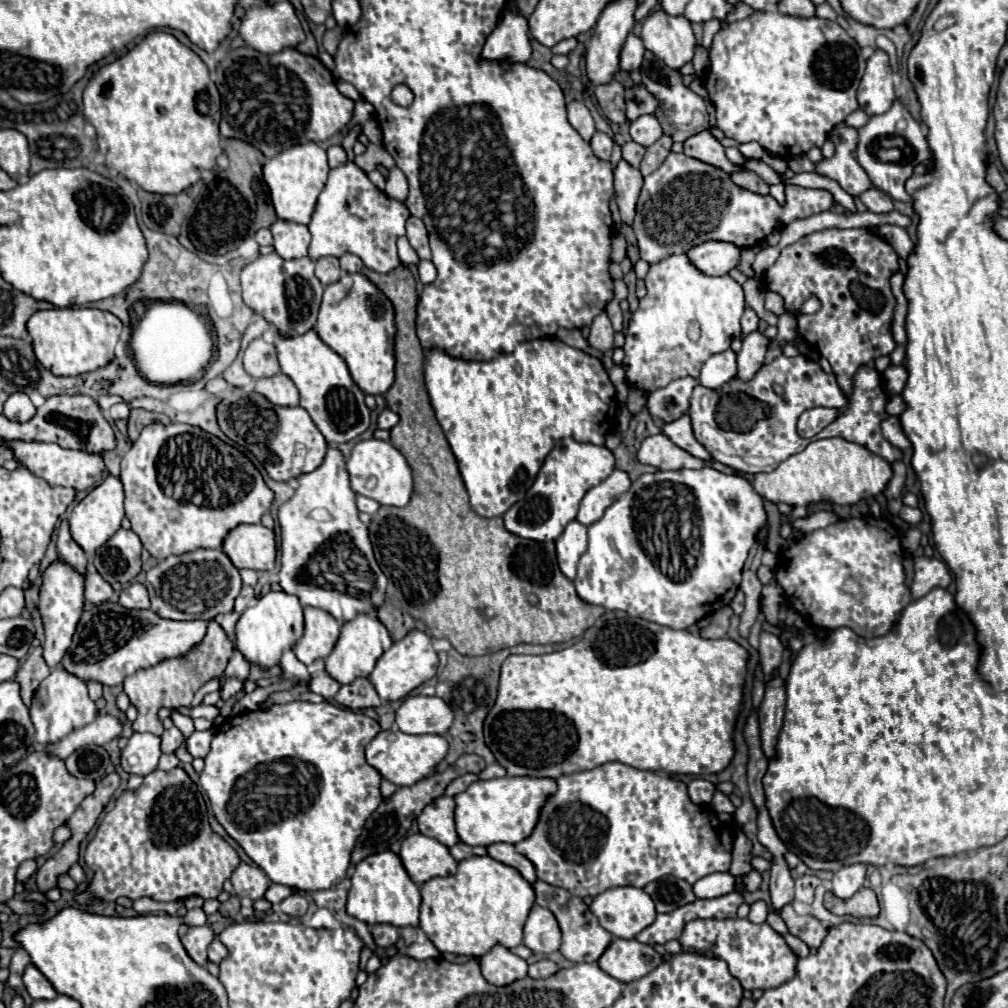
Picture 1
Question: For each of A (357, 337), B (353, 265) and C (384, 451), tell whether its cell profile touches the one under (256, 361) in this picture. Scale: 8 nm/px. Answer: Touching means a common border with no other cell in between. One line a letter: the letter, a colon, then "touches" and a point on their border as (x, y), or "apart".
A: apart
B: apart
C: apart

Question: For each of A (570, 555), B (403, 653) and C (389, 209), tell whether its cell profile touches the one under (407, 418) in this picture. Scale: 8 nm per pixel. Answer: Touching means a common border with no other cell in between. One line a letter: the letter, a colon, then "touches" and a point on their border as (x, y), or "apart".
A: touches (558, 565)
B: touches (418, 630)
C: touches (383, 273)

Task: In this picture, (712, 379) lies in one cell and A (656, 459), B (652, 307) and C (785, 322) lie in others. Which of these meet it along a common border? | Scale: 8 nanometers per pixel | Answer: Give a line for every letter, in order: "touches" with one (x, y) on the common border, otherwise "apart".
A: apart
B: touches (709, 357)
C: apart

